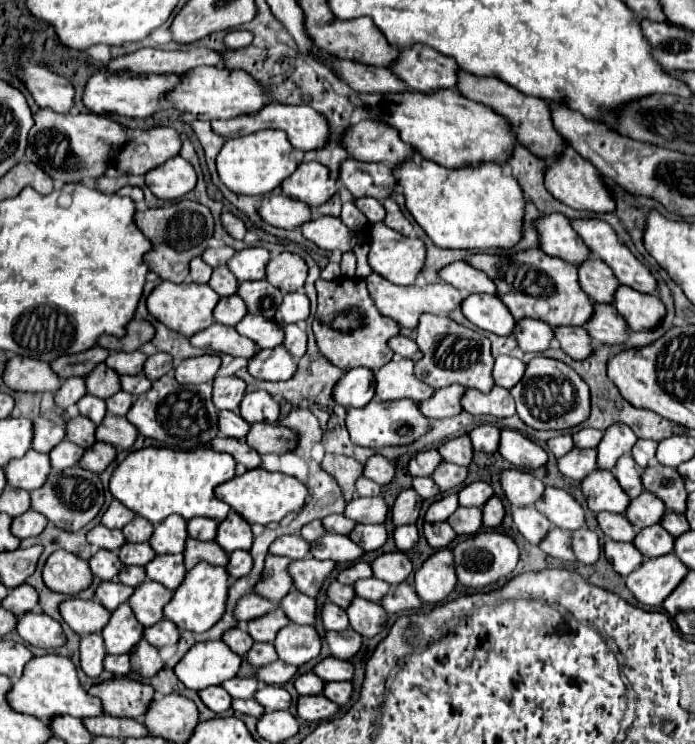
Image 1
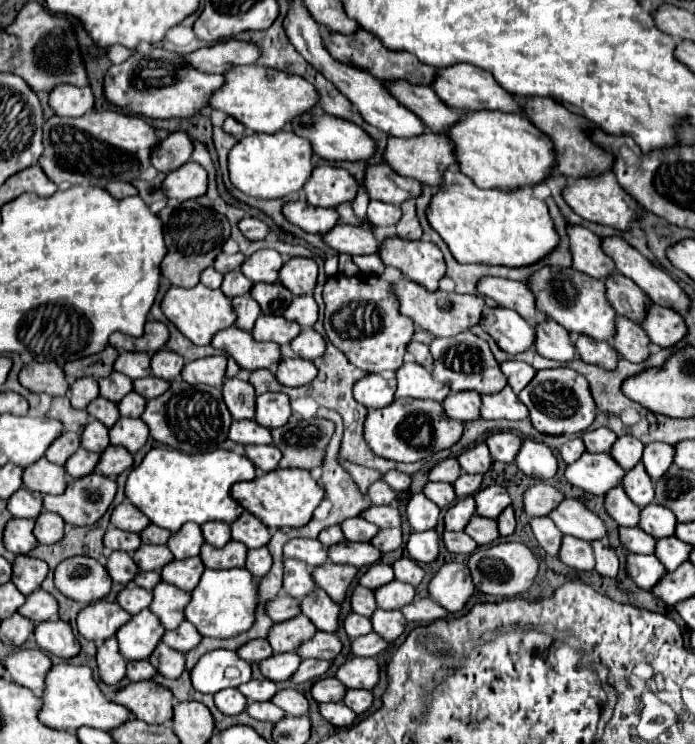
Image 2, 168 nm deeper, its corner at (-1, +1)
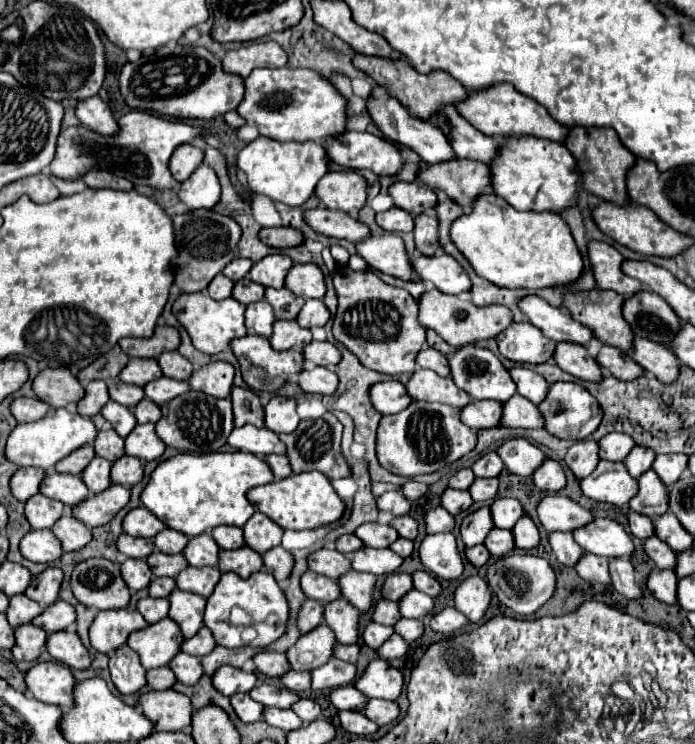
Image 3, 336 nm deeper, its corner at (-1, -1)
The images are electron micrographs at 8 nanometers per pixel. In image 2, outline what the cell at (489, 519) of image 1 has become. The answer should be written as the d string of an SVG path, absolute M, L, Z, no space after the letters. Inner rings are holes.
M508 506L506 510L502 510L502 514L496 518L496 522L498 522L498 532L500 532L502 536L512 534L514 528L516 528L516 518L514 518L512 506Z

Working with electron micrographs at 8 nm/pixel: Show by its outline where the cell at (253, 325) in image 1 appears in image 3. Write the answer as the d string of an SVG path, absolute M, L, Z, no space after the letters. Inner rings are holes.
M278 320L274 324L274 334L270 336L270 344L274 350L302 350L312 342L312 332L298 326L296 320Z

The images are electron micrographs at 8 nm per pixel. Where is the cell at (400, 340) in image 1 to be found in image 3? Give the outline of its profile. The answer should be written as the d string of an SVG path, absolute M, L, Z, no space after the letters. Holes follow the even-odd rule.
M424 348L424 350L416 356L416 362L418 362L422 368L430 368L430 370L434 370L434 372L440 374L440 376L450 376L450 366L448 366L446 356L440 354L440 352L434 350L434 348Z

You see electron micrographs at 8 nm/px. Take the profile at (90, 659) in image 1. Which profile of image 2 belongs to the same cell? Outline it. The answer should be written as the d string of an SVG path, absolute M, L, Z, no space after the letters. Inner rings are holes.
M108 638L106 642L98 644L96 648L96 664L102 682L106 684L116 684L124 678L126 674L126 660L118 652L118 642L116 638Z

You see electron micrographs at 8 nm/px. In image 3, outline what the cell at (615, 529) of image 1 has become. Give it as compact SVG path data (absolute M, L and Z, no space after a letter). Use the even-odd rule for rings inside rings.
M656 536L648 538L644 542L644 548L646 548L646 554L656 562L656 566L660 570L674 570L676 568L676 564L678 564L676 552L668 544L662 544L662 540L658 540Z

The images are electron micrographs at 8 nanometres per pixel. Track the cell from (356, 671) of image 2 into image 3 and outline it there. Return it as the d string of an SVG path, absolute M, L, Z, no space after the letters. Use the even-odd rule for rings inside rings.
M374 660L368 664L366 672L354 682L354 686L360 688L360 692L368 698L398 700L404 686L404 674L402 670L390 666L386 660Z

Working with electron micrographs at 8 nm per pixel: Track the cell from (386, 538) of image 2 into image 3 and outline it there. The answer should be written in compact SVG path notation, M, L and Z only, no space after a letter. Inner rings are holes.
M398 538L390 548L392 548L396 554L400 554L402 558L408 558L408 556L412 554L412 550L414 550L414 542L410 542L410 540L406 540L406 538Z

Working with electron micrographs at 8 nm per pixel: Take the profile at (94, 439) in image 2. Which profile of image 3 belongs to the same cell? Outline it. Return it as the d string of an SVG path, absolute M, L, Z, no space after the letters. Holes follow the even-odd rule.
M100 430L98 438L94 442L94 450L96 450L96 456L106 458L110 462L116 462L118 458L122 458L126 454L124 440L114 430L106 430L106 432Z

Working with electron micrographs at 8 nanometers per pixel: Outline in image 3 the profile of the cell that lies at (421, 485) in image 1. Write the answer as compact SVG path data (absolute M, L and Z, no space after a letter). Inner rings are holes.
M448 488L442 494L442 508L446 508L452 516L460 514L462 510L468 510L472 504L474 504L474 500L470 498L468 492L458 492L454 488Z

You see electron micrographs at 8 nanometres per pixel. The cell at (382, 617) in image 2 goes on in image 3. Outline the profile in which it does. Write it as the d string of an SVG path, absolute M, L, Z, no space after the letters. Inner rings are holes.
M402 618L398 620L398 624L394 626L394 630L406 640L406 642L414 642L424 634L424 622L422 620L408 620Z

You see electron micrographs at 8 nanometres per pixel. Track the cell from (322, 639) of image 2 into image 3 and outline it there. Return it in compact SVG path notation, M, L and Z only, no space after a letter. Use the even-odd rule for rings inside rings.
M338 644L336 650L334 650L334 656L340 658L340 660L344 660L344 662L356 662L358 654L360 654L360 646L356 646L356 644L352 644L352 646Z

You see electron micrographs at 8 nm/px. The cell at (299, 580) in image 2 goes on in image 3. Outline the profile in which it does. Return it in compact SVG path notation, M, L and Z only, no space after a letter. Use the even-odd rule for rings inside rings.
M310 570L302 576L302 590L308 598L314 598L314 600L326 602L326 604L334 602L342 596L336 580L326 578L326 576L318 576L316 572L310 572Z

